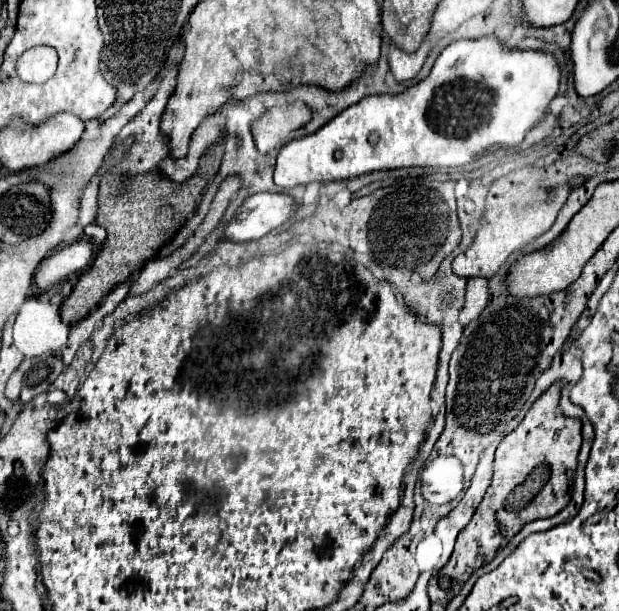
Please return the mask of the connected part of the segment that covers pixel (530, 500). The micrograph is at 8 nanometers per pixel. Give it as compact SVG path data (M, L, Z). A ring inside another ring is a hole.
M554 383L532 407L530 411L526 413L526 417L522 419L522 423L512 431L508 433L498 449L496 449L496 459L494 459L494 471L496 471L496 477L492 479L490 487L510 487L514 491L518 491L516 495L516 503L508 503L508 511L506 511L506 505L504 505L504 513L490 513L488 521L490 525L484 525L484 529L478 529L476 533L464 533L464 529L460 531L458 535L458 541L456 541L456 547L454 547L454 553L450 557L450 561L446 563L446 567L442 569L444 575L448 575L454 583L454 589L458 589L458 583L464 583L462 579L458 579L458 557L462 557L462 563L464 559L472 559L474 561L474 567L468 567L470 573L474 569L478 569L480 565L488 563L494 559L494 555L504 549L510 539L526 525L526 523L532 523L532 521L538 521L538 519L548 519L548 517L554 517L556 513L560 513L568 503L570 503L570 493L572 493L572 481L574 481L574 473L576 473L576 465L578 465L578 451L580 451L580 445L582 445L582 425L578 419L566 419L562 417L562 413L558 413L558 401L560 401L560 383Z

